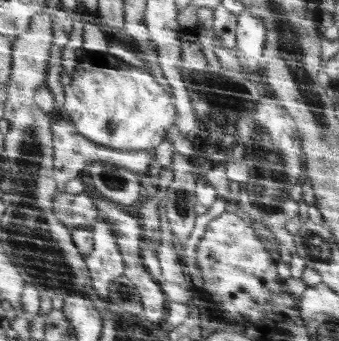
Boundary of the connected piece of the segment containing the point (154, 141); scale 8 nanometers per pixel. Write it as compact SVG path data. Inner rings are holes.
M84 52L80 55L80 64L74 74L74 82L68 85L65 116L76 123L80 134L90 140L122 150L152 150L166 138L168 130L171 130L176 109L172 104L172 96L162 88L154 76L150 74L150 68L138 68L132 64L126 64L124 60L109 57L108 55Z

